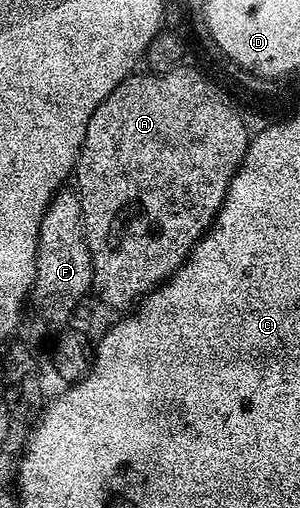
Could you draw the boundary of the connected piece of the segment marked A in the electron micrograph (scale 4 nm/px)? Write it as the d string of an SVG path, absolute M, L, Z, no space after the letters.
M175 73L175 77L165 78L164 81L158 81L154 77L148 79L146 83L131 81L128 86L112 96L111 101L108 101L99 113L92 113L86 127L84 144L80 146L80 155L74 161L74 178L76 177L74 189L80 198L82 232L92 253L95 253L97 288L108 301L117 305L131 300L136 293L142 295L142 291L148 288L148 285L168 279L184 264L196 242L208 232L208 228L216 220L216 213L228 191L228 184L234 177L231 172L232 164L238 159L238 152L242 151L249 135L249 126L237 120L236 116L221 104L221 98L214 93L213 88L200 81L196 73Z

